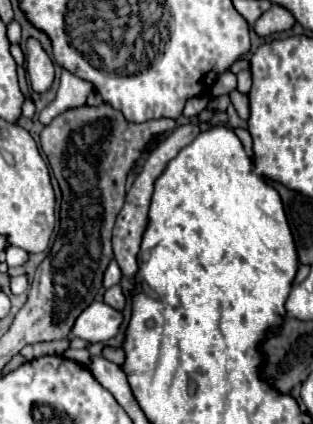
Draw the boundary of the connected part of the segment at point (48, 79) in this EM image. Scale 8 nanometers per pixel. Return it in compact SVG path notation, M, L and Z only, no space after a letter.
M34 38L26 42L26 64L28 64L28 78L34 92L38 94L48 92L54 82L54 66L50 56L40 46L40 42Z

